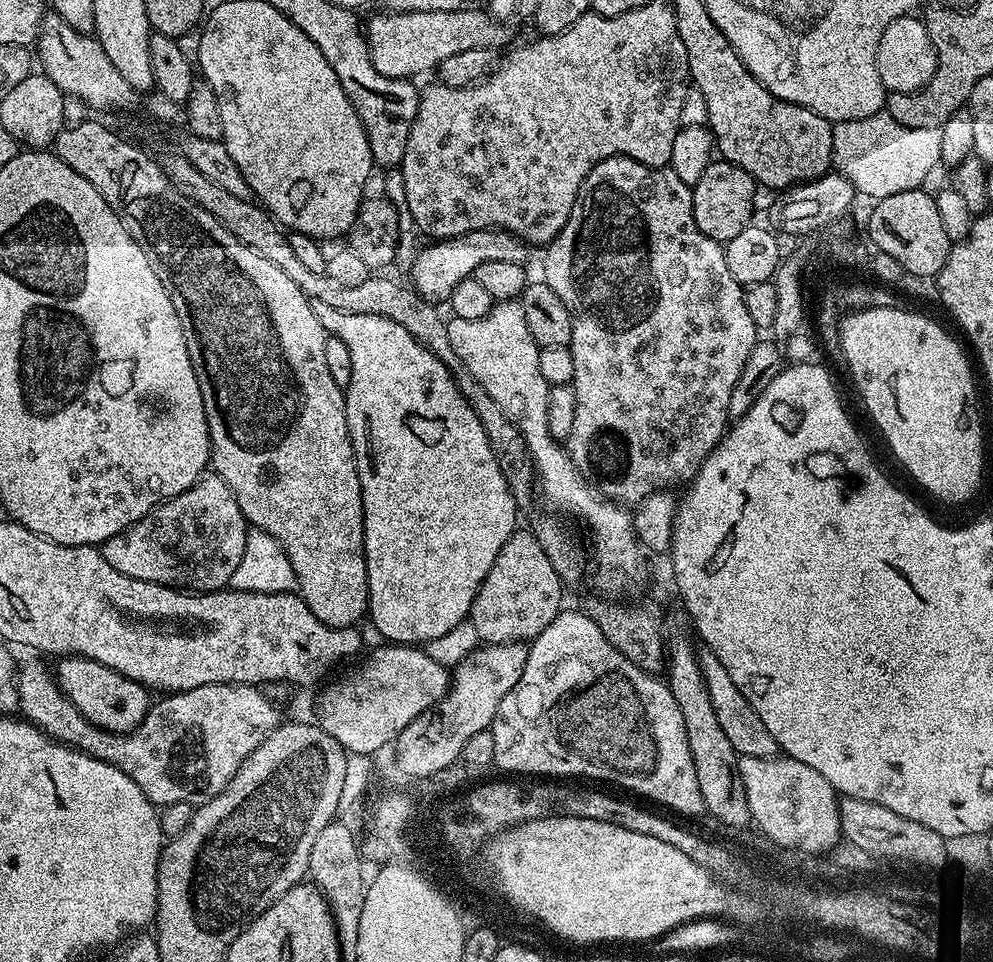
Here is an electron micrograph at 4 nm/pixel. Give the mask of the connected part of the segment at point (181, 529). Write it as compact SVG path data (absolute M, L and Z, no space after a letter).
M205 474L194 482L194 486L190 486L190 490L182 490L182 494L150 510L150 514L134 522L134 526L114 534L114 538L99 545L99 550L102 558L106 558L106 562L110 562L114 570L118 570L118 574L126 574L142 582L167 584L177 590L191 590L196 594L218 592L231 585L234 570L238 570L238 562L242 562L249 531L250 525L245 520L230 486L226 486L226 482L222 482L218 475Z

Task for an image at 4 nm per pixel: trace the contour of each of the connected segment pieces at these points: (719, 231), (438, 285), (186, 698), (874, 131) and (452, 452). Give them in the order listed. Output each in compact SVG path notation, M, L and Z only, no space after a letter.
M723 158L713 159L712 163L706 166L702 178L698 178L698 182L692 185L694 222L698 222L698 230L702 230L702 234L706 234L710 238L721 242L726 242L730 238L734 238L734 234L742 234L742 230L749 227L751 221L748 219L752 216L752 203L756 200L756 191L758 191L758 185L752 179L752 175L746 170L729 164Z
M487 228L481 232L471 232L465 236L440 238L429 248L417 251L410 261L412 267L411 287L415 288L425 300L446 302L454 294L458 282L473 275L482 262L518 262L527 265L529 245L519 236L514 236L502 228Z
M40 664L19 665L16 674L18 702L23 719L35 728L40 728L51 740L64 744L67 748L78 750L90 758L98 758L98 762L110 762L110 766L118 766L126 778L134 778L142 794L150 798L157 806L172 803L190 803L193 806L205 804L210 798L222 794L234 774L246 762L246 758L261 742L281 723L277 705L262 695L259 687L250 684L211 684L198 686L194 690L174 692L160 698L148 709L146 718L133 732L107 732L94 726L66 698L66 694L56 685L55 679Z
M886 114L862 118L861 120L841 120L832 130L832 163L835 171L841 172L856 188L861 197L869 196L875 202L890 198L890 194L902 194L902 190L921 187L924 179L940 164L942 134L938 128L914 130L894 122Z
M312 301L312 309L314 314L318 314L318 322L322 322L324 331L329 336L337 336L342 338L342 343L350 350L350 382L348 387L344 389L344 405L346 406L346 426L348 433L352 439L352 449L356 455L356 465L358 466L358 482L362 490L362 510L364 511L364 557L366 558L366 578L368 579L368 610L367 619L372 619L372 624L385 637L385 641L394 644L407 644L409 646L426 646L429 641L438 638L441 634L447 634L450 630L454 630L454 626L458 626L458 622L469 619L472 611L472 603L478 594L478 590L482 586L482 582L486 578L486 574L490 574L490 566L494 566L494 558L498 558L498 550L502 550L502 546L506 546L506 542L511 538L513 532L517 531L516 512L518 513L518 505L512 497L510 486L506 482L506 478L502 474L502 470L498 466L498 462L494 458L494 450L490 446L490 438L486 438L486 430L482 428L482 422L478 418L478 414L474 414L474 410L468 404L468 399L458 390L455 378L450 374L448 367L440 361L431 350L422 342L418 342L414 338L414 334L410 334L410 330L406 330L406 326L402 326L398 322L394 322L390 318L382 318L382 314L346 314L342 310L337 310L335 306L329 306L326 302Z

